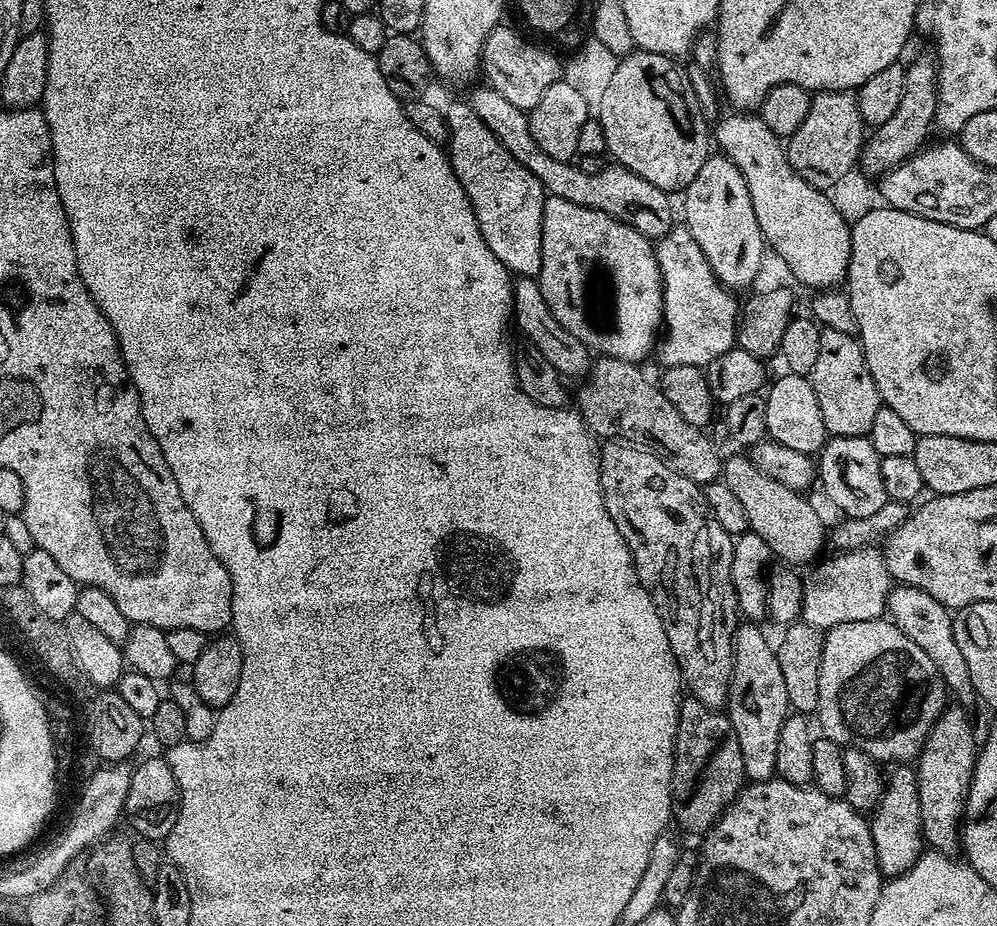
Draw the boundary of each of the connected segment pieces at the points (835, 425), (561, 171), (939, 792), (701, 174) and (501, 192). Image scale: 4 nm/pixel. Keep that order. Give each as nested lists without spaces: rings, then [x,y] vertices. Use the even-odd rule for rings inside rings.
[[[824,328],[820,333],[818,359],[811,374],[814,394],[818,394],[818,406],[822,410],[822,422],[829,437],[867,436],[874,426],[874,414],[882,407],[878,386],[870,378],[870,366],[866,366],[864,347],[856,336],[842,330]]]
[[[560,162],[556,168],[556,188],[554,194],[558,198],[566,198],[568,202],[578,202],[578,206],[586,206],[594,210],[602,210],[615,220],[629,224],[638,234],[649,238],[659,238],[668,233],[674,226],[672,220],[672,204],[669,193],[646,182],[646,178],[638,178],[621,164],[609,163],[602,174],[582,174],[579,166],[568,162]],[[572,167],[572,168],[571,168]]]
[[[960,706],[945,707],[944,712],[934,722],[930,734],[920,747],[915,761],[918,782],[918,806],[920,825],[924,831],[924,843],[929,849],[952,854],[961,847],[964,803],[968,797],[968,787],[974,774],[978,736],[972,729],[972,720]]]
[[[709,155],[708,160],[702,162],[702,170],[698,170],[694,182],[684,189],[682,199],[683,227],[690,230],[694,242],[698,242],[702,254],[706,254],[716,277],[729,290],[751,289],[764,264],[766,241],[758,226],[758,218],[754,218],[754,202],[750,202],[750,190],[746,190],[742,170],[738,170],[728,156]]]
[[[454,101],[446,108],[444,121],[448,124],[446,155],[452,162],[458,182],[462,182],[462,190],[466,190],[466,198],[470,198],[486,246],[494,250],[494,258],[505,264],[509,273],[517,277],[539,277],[546,190],[538,178],[534,178],[522,162],[515,160],[498,138],[494,138],[486,122],[474,114],[471,103]]]

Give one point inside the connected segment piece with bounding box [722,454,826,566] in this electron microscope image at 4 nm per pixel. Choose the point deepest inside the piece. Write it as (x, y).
(780, 515)

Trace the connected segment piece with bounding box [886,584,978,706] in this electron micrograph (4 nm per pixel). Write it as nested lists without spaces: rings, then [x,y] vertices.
[[[909,584],[893,587],[888,593],[887,615],[914,646],[921,648],[925,654],[930,654],[930,662],[938,670],[940,677],[944,679],[944,687],[949,693],[956,695],[955,703],[960,706],[976,704],[978,697],[974,690],[974,682],[970,682],[970,669],[966,666],[966,658],[962,658],[962,650],[958,650],[958,642],[954,642],[954,630],[952,629],[953,613],[938,602],[938,598],[930,598],[917,588],[911,588]]]

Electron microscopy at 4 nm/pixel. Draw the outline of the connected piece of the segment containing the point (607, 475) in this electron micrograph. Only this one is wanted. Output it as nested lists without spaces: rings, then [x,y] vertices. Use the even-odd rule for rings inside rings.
[[[605,443],[600,454],[600,489],[606,510],[610,510],[610,518],[614,518],[614,526],[618,526],[626,546],[630,546],[638,578],[662,618],[683,683],[687,691],[688,688],[692,691],[689,692],[691,699],[717,710],[723,709],[728,702],[732,677],[732,639],[738,627],[736,587],[730,578],[733,537],[716,524],[703,487],[675,472],[665,460],[643,446]]]

